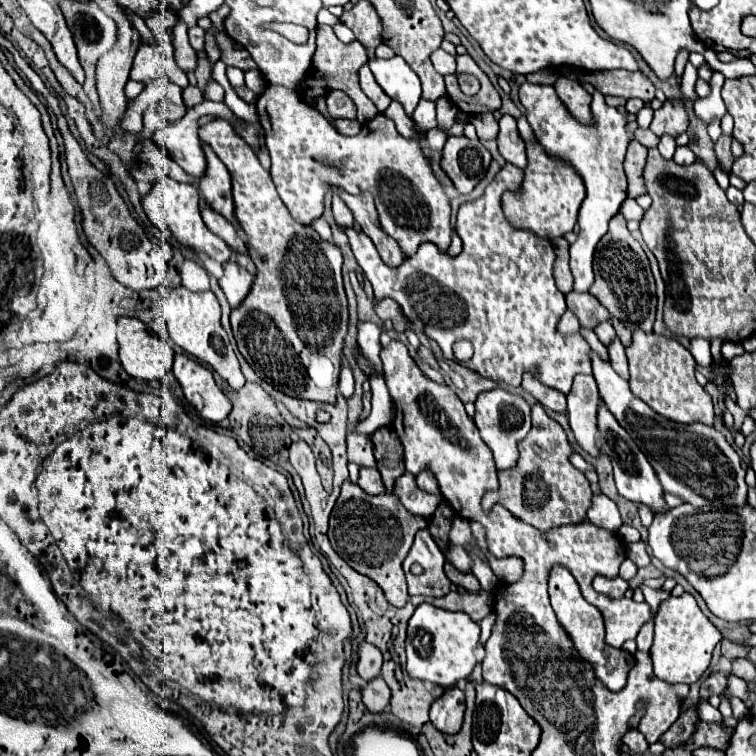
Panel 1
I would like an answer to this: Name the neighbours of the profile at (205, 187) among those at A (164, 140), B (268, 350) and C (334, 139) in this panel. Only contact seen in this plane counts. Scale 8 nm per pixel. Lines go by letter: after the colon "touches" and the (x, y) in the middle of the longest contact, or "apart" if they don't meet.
A: touches (205, 160)
B: touches (230, 178)
C: apart

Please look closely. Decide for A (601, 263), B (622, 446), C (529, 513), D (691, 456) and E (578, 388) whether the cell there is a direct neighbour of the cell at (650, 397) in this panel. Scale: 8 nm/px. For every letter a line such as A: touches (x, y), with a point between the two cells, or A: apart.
A: touches (642, 330)
B: apart
C: apart
D: touches (660, 413)
E: apart

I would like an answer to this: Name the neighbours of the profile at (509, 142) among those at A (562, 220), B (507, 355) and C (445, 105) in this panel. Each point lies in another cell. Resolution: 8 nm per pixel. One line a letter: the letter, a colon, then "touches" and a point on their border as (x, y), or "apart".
A: touches (526, 155)
B: touches (515, 165)
C: apart

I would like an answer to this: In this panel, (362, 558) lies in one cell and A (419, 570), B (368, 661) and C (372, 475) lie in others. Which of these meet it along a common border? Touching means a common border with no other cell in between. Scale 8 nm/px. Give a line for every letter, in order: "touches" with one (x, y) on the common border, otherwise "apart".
A: touches (405, 558)
B: apart
C: touches (367, 492)

